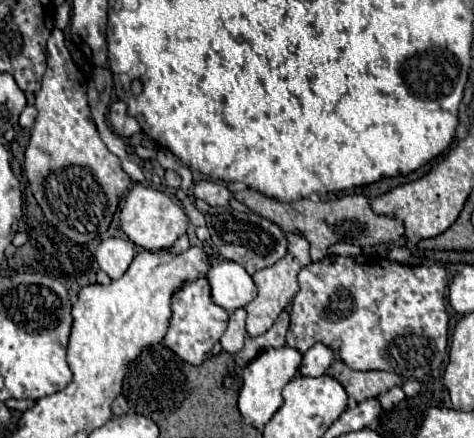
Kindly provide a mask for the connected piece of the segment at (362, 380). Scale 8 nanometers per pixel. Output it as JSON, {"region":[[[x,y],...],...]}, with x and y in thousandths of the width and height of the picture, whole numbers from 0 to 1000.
{"region":[[[705,820],[700,833],[688,847],[696,861],[705,861],[734,902],[732,929],[743,934],[772,911],[797,906],[797,897],[810,897],[814,888],[831,879],[848,879],[848,865],[835,852],[819,847],[747,847],[730,829]]]}

